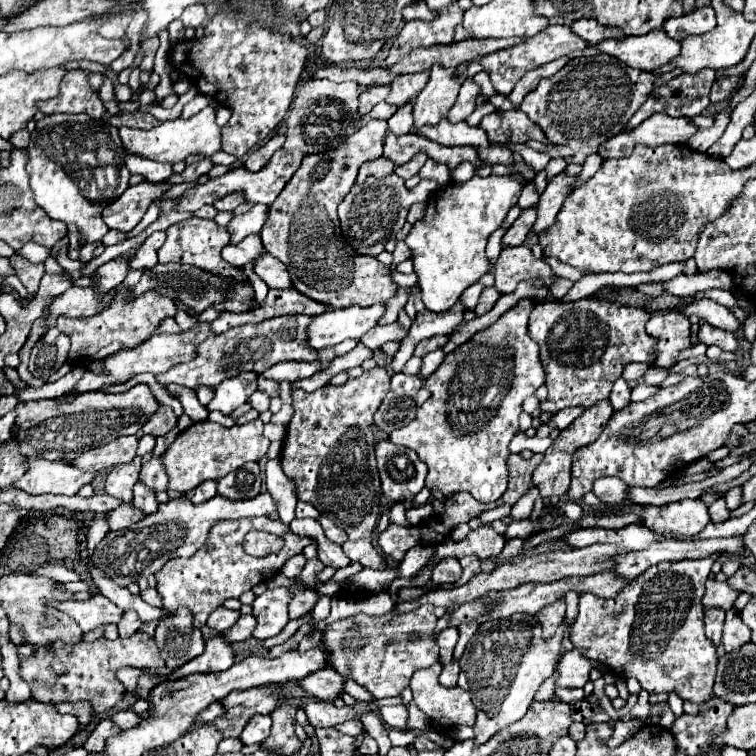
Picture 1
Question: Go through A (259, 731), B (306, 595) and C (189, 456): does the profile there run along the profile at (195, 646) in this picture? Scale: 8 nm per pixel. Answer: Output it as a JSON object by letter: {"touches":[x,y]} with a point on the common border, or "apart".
{"A":"apart","B":"apart","C":"apart"}

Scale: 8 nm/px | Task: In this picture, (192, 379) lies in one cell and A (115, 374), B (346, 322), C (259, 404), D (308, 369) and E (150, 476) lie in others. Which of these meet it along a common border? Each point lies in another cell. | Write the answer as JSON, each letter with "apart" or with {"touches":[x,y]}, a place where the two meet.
{"A":{"touches":[188,360]},"B":{"touches":[328,346]},"C":"apart","D":{"touches":[302,360]},"E":"apart"}

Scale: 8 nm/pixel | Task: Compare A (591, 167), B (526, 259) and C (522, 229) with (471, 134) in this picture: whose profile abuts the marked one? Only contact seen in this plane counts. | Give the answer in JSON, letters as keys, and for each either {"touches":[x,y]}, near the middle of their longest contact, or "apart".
{"A":"apart","B":"apart","C":"apart"}

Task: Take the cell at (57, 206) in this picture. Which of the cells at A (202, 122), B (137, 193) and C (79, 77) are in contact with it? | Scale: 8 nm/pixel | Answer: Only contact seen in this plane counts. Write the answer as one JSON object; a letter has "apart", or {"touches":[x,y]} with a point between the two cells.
{"A":{"touches":[120,138]},"B":{"touches":[110,204]},"C":{"touches":[71,113]}}

